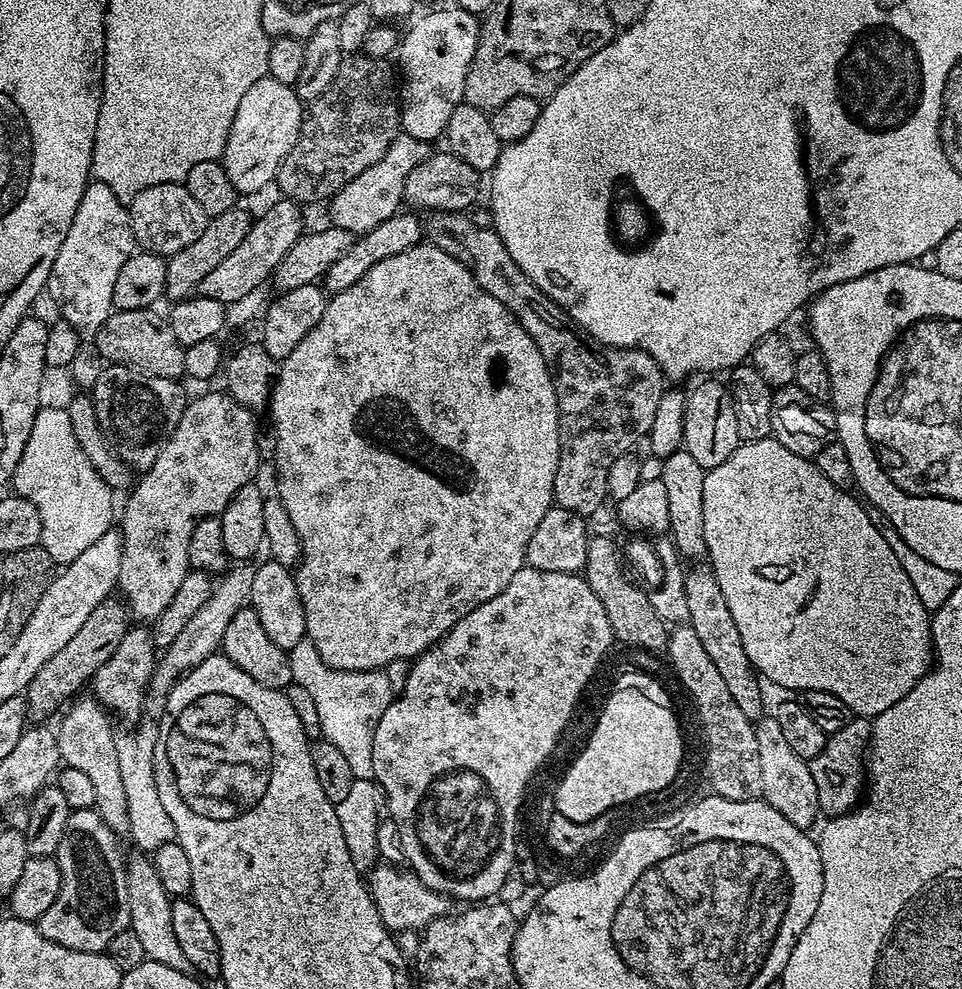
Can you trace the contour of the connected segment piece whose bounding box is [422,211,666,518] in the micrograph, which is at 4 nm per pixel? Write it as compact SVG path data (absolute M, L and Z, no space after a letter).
M429 211L422 220L422 232L427 243L438 246L438 250L446 250L450 258L458 258L462 266L466 266L476 275L478 286L490 294L490 298L498 298L510 314L534 338L546 366L552 372L554 394L558 398L558 414L560 415L560 457L558 470L554 474L554 490L552 499L555 507L570 510L574 514L588 518L609 499L606 478L610 476L610 465L614 458L622 458L622 454L633 451L636 443L643 441L648 435L650 426L654 426L654 414L658 411L658 402L662 402L666 391L664 371L646 354L637 348L610 348L598 342L590 333L583 331L575 324L568 313L558 306L510 258L510 250L502 246L502 238L495 228L475 224L470 215L464 212Z

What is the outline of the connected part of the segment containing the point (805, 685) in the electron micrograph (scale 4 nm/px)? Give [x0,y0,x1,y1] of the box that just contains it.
[702,438,933,718]

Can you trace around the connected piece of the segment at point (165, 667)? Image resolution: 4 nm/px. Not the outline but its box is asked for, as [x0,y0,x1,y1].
[150,562,255,694]

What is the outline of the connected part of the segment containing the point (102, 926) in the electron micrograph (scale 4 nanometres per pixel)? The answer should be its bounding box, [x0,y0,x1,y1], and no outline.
[35,808,130,952]

